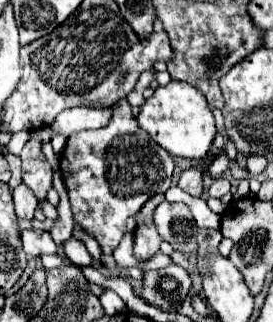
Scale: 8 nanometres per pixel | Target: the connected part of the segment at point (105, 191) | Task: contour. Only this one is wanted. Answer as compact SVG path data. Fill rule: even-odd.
M125 97L113 103L111 111L111 121L105 127L71 133L59 157L73 217L97 239L105 255L117 249L127 231L127 219L139 213L149 197L165 193L171 187L175 169L173 157L137 125Z

